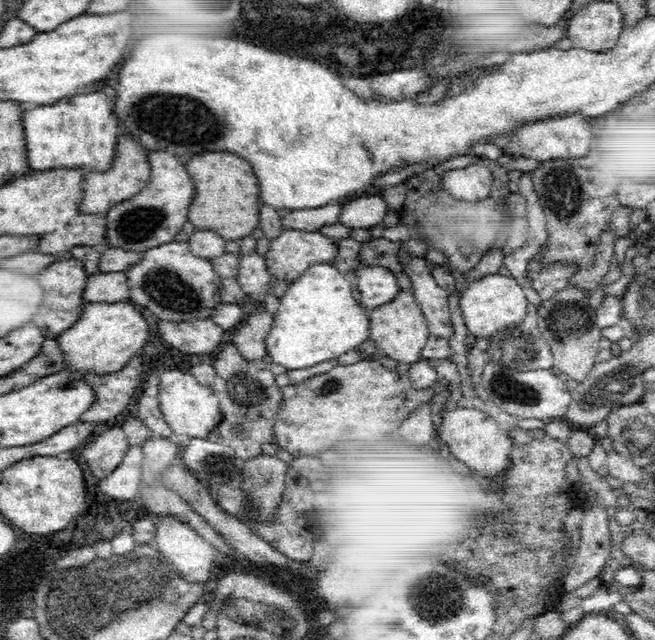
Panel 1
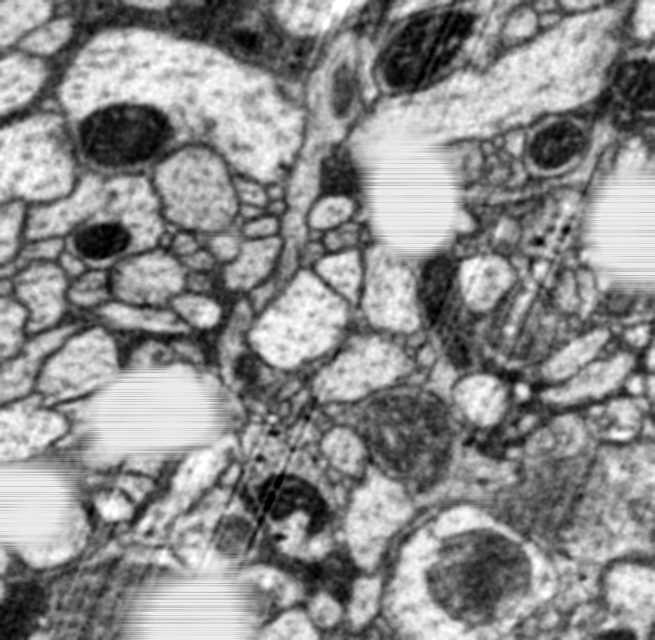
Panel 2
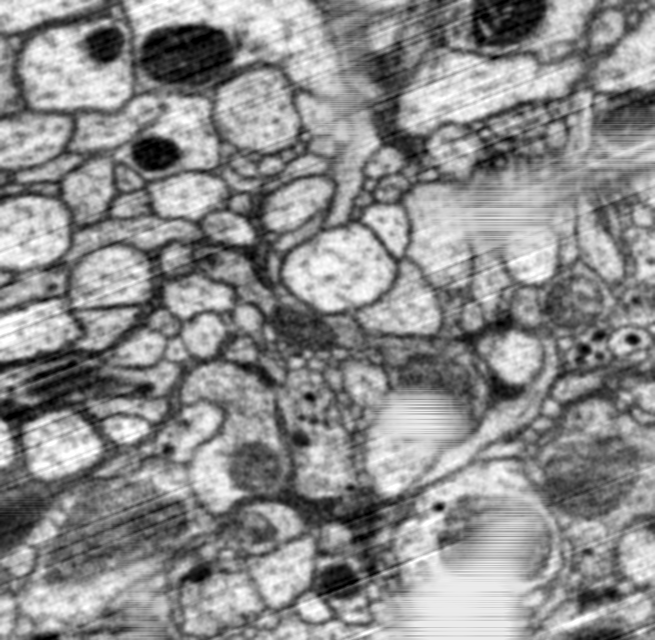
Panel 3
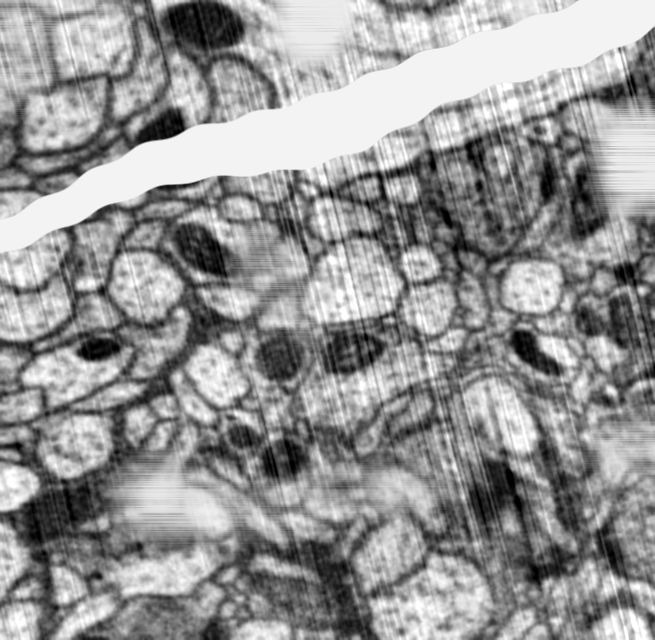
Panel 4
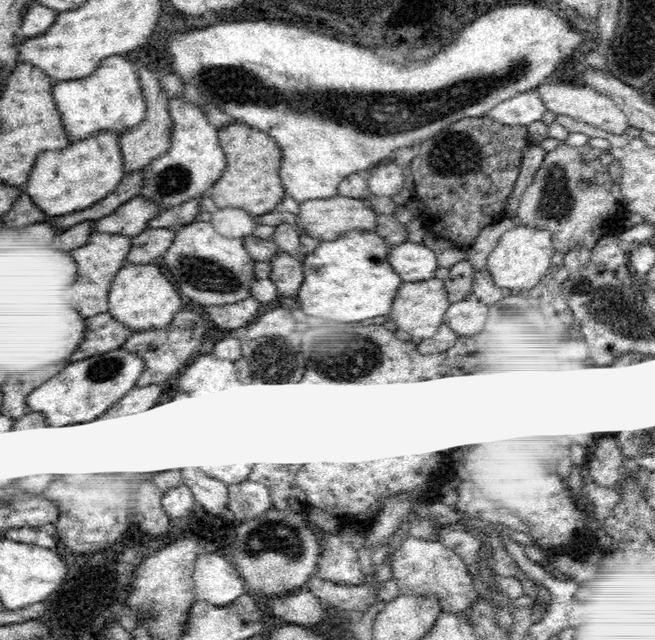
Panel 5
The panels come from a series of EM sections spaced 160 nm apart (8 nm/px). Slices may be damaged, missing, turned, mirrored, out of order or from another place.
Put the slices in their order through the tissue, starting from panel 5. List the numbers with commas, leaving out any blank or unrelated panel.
5, 4, 1, 2, 3

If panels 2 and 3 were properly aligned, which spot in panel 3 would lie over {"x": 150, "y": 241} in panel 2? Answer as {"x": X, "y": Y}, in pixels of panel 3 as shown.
{"x": 216, "y": 167}

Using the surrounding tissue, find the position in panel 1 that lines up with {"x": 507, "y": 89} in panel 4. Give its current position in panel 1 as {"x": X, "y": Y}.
{"x": 483, "y": 123}

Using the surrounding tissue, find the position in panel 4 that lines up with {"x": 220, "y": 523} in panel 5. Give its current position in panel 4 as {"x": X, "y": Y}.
{"x": 219, "y": 460}

